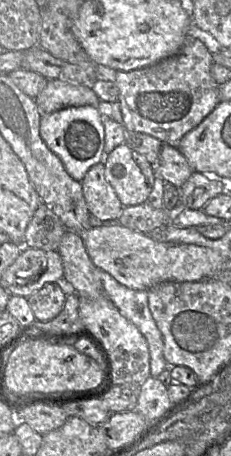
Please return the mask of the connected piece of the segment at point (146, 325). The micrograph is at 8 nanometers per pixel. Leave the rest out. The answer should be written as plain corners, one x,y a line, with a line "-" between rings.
100,269
99,271
105,295
145,337
150,353
150,375
157,378
160,373
170,369
171,366
163,355
163,336
151,314
148,291
130,289
120,284
109,273

